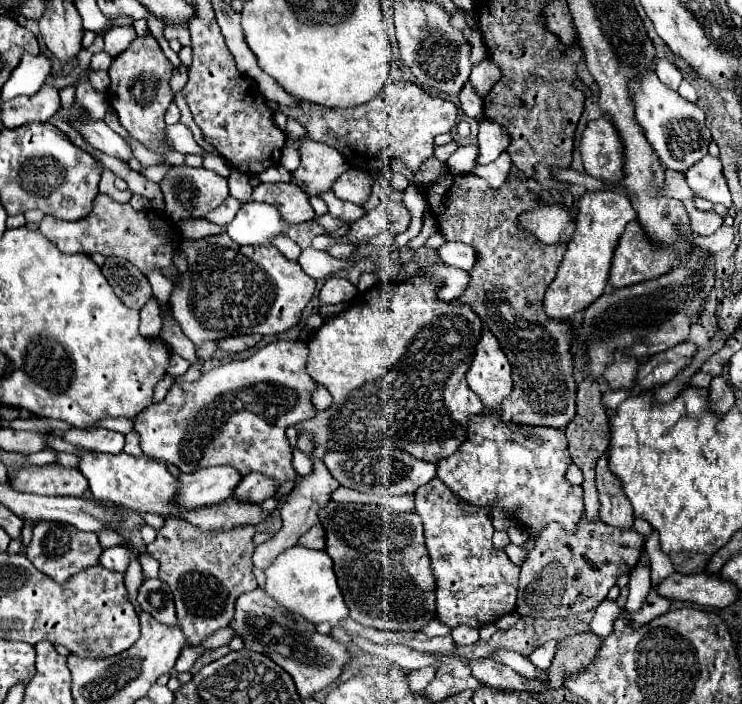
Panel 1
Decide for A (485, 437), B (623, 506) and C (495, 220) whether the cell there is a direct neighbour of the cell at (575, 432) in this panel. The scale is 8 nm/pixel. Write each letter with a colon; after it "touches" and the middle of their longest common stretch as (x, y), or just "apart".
A: touches (567, 446)
B: touches (595, 483)
C: touches (575, 406)

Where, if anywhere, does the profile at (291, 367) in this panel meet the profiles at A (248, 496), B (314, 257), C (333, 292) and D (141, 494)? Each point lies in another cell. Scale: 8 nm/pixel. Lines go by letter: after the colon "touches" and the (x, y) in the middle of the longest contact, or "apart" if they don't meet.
A: touches (262, 475)
B: apart
C: apart
D: touches (155, 458)

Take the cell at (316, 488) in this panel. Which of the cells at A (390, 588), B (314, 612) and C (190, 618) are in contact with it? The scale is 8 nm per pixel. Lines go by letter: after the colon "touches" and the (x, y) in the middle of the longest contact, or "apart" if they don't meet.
A: touches (320, 508)
B: touches (279, 553)
C: touches (251, 555)

